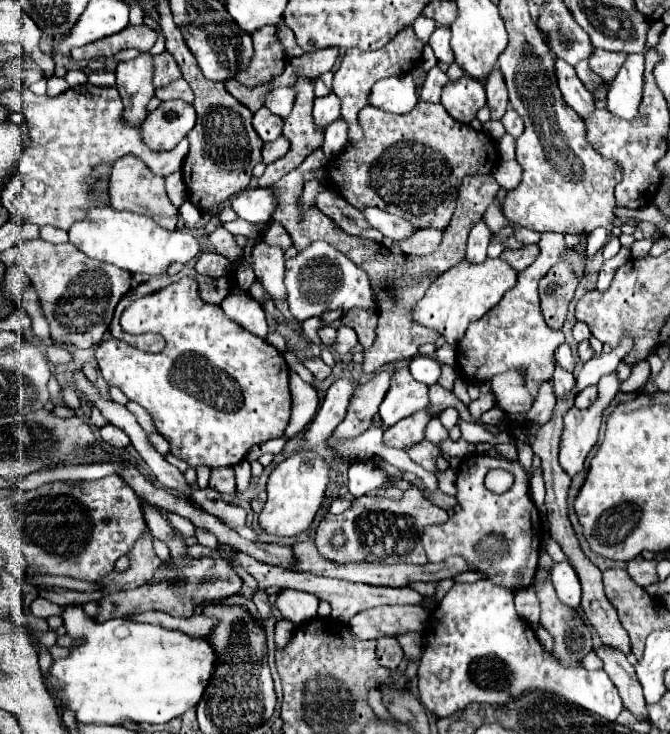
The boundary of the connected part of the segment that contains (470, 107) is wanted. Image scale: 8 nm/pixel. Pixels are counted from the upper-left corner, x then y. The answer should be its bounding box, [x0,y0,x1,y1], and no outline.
[442,76,486,124]

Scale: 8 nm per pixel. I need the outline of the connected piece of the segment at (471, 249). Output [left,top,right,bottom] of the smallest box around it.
[466,218,492,262]

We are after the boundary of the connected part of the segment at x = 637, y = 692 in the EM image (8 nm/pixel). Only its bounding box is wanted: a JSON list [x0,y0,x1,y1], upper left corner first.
[594,642,646,718]

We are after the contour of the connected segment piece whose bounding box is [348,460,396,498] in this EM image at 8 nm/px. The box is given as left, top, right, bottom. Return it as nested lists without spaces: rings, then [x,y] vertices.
[[[372,460],[370,462],[356,462],[348,468],[348,490],[354,498],[364,496],[368,490],[376,490],[390,480],[396,480],[396,476],[382,474]]]

